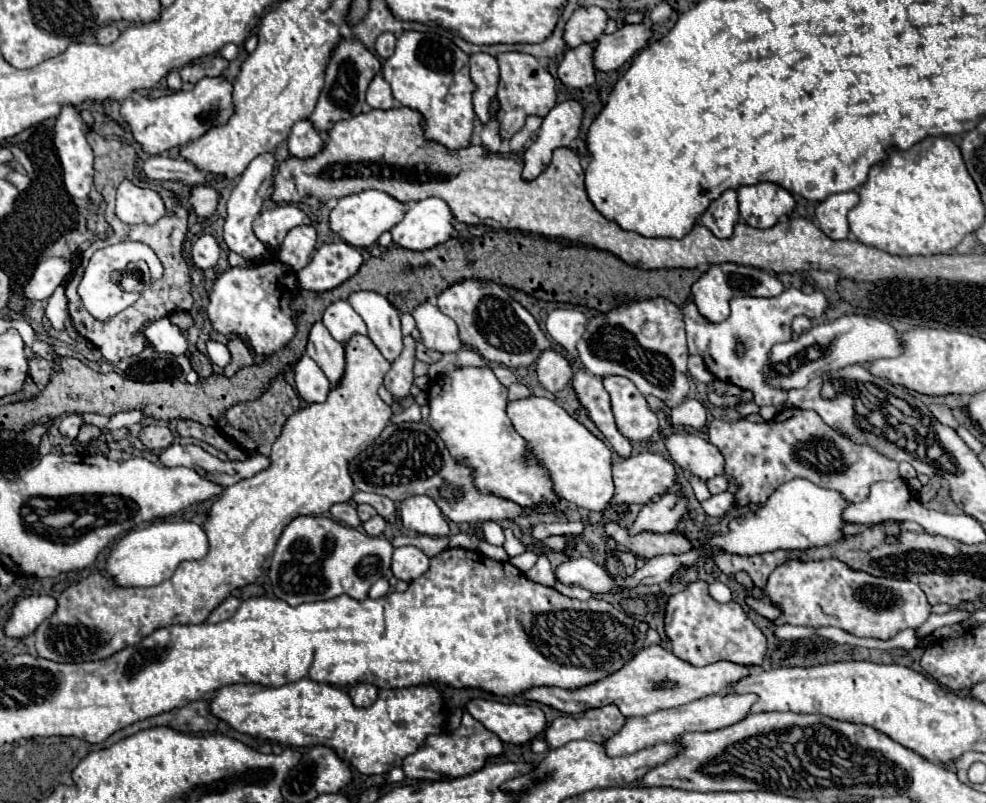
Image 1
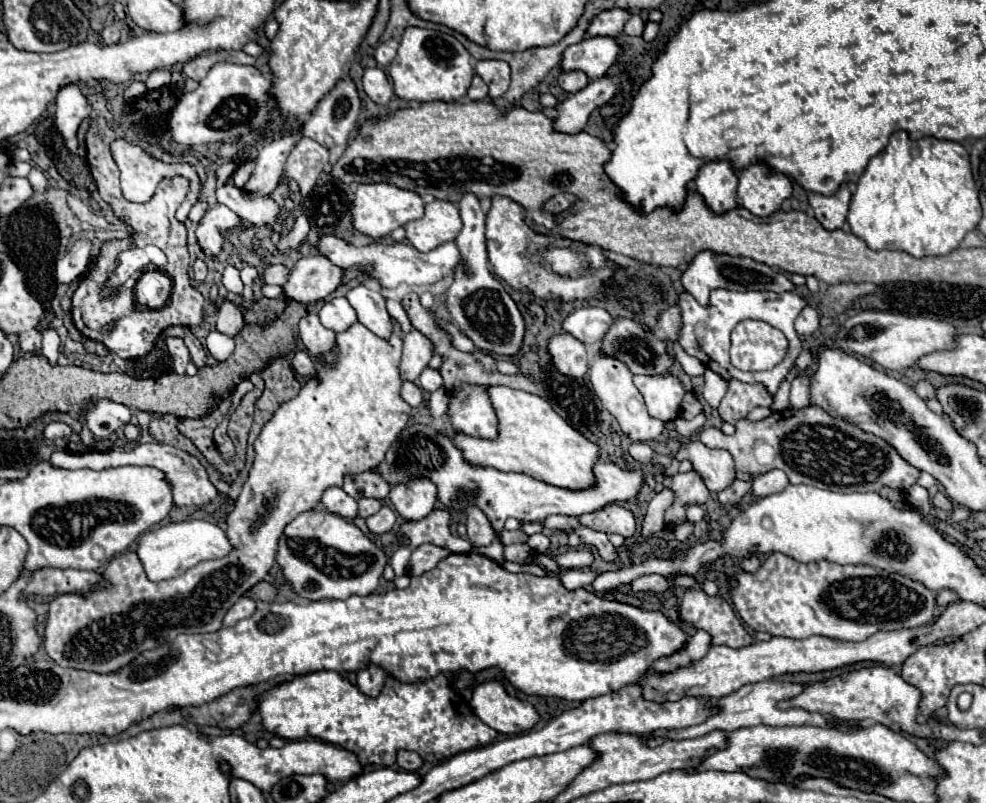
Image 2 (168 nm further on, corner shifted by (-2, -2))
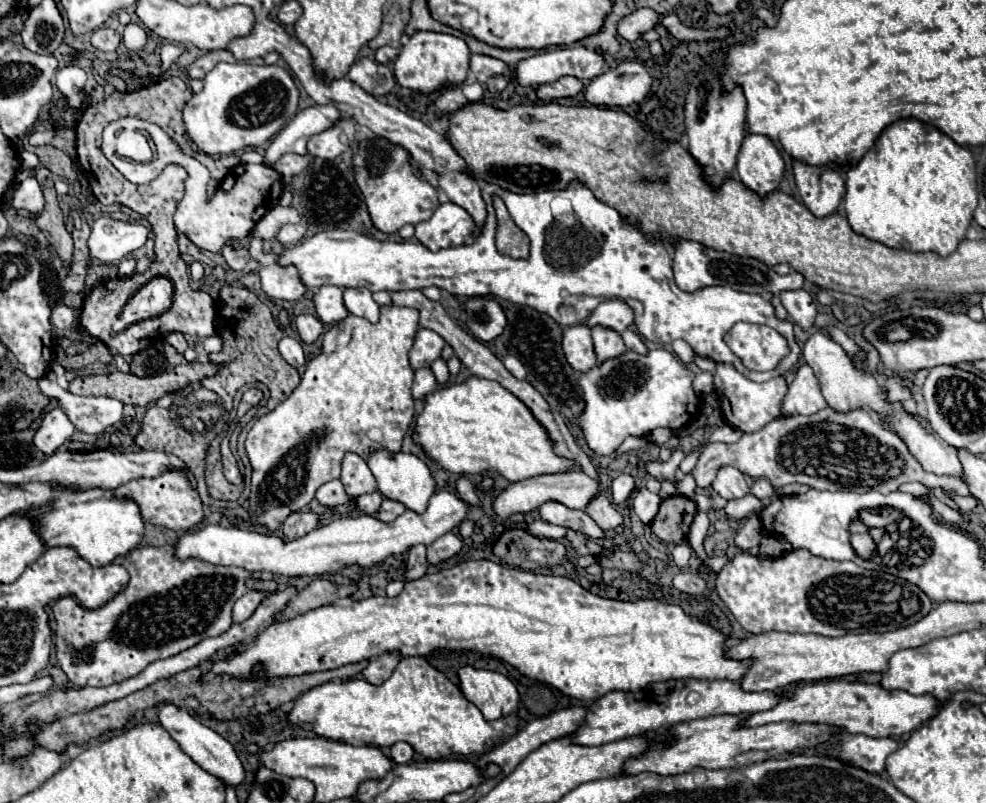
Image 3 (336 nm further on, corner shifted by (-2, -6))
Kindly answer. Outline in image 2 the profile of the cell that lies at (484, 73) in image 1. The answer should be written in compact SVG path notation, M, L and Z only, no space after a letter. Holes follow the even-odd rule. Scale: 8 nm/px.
M477 74L473 76L473 82L467 90L467 98L469 100L485 100L487 98L487 84Z

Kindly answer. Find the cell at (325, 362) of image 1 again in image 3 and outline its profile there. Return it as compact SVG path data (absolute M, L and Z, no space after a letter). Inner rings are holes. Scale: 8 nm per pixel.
M301 314L301 316L295 318L295 322L297 322L299 336L301 336L301 340L303 340L305 344L313 344L313 342L315 342L319 336L323 336L323 332L325 332L321 320L315 318L315 316L311 316L311 314Z

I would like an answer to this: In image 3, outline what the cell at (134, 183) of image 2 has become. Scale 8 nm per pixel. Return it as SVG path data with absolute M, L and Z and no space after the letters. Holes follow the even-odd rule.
M149 128L151 140L155 142L155 158L149 162L133 162L133 160L117 160L113 162L113 154L111 154L111 164L131 182L131 184L148 184L154 180L167 164L179 164L187 170L189 178L185 182L185 198L183 202L179 202L177 212L175 212L175 226L179 234L187 234L187 238L201 250L209 250L213 254L219 254L223 250L223 244L227 238L245 238L251 228L257 224L257 220L269 212L283 190L283 182L281 176L265 166L265 164L239 164L231 170L231 174L225 176L225 180L221 182L219 190L215 192L215 196L209 200L205 186L207 186L207 168L197 162L195 158L183 154L177 144L165 134L165 138L161 140L161 136L153 136L159 130Z

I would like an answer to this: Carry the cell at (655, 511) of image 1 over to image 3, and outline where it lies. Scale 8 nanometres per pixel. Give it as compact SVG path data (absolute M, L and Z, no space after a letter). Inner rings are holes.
M825 408L813 416L781 416L757 432L743 434L735 444L709 444L691 472L697 488L709 488L721 466L733 466L751 478L767 478L773 486L805 484L829 492L865 494L877 490L887 494L905 482L921 482L931 490L943 488L959 496L969 496L969 488L959 478L925 472L903 440L883 428L867 410L839 414Z

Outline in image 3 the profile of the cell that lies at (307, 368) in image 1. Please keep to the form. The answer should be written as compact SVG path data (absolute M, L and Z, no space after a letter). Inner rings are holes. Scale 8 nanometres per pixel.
M285 336L279 342L279 352L293 368L303 368L305 366L305 354L303 354L303 348L301 348L301 344L297 340Z

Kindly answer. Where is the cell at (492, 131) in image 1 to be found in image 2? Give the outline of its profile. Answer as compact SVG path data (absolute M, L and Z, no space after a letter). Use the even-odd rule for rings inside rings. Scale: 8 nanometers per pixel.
M479 60L475 64L475 74L489 86L491 100L499 100L511 82L511 68L503 60Z

